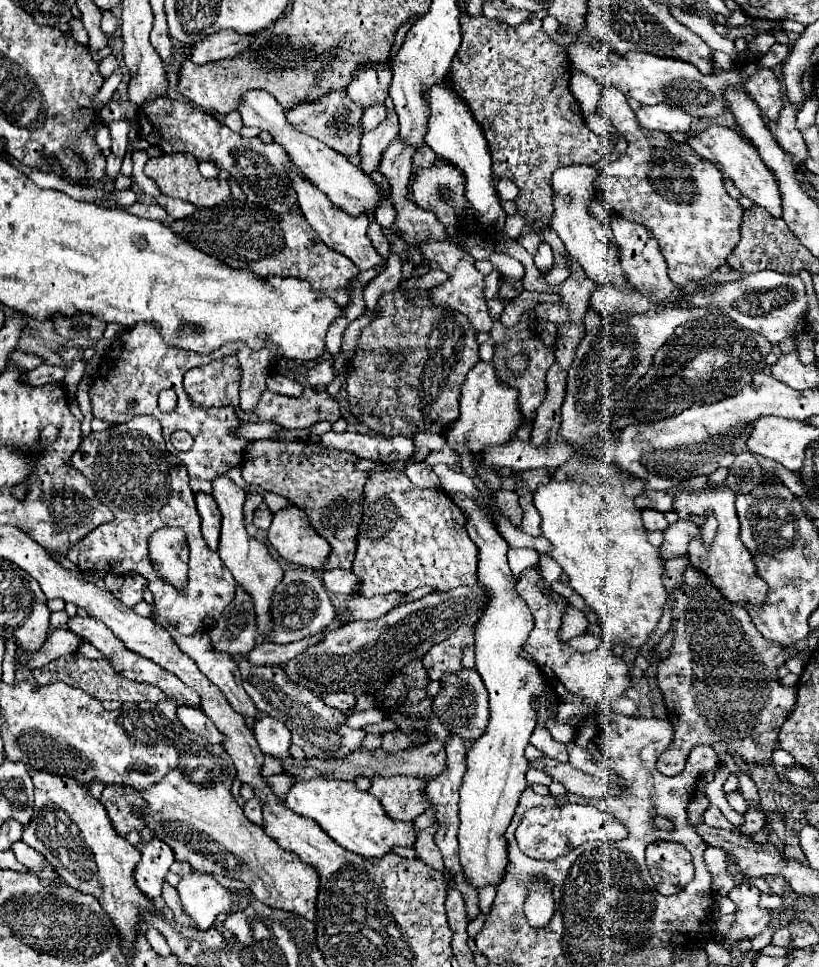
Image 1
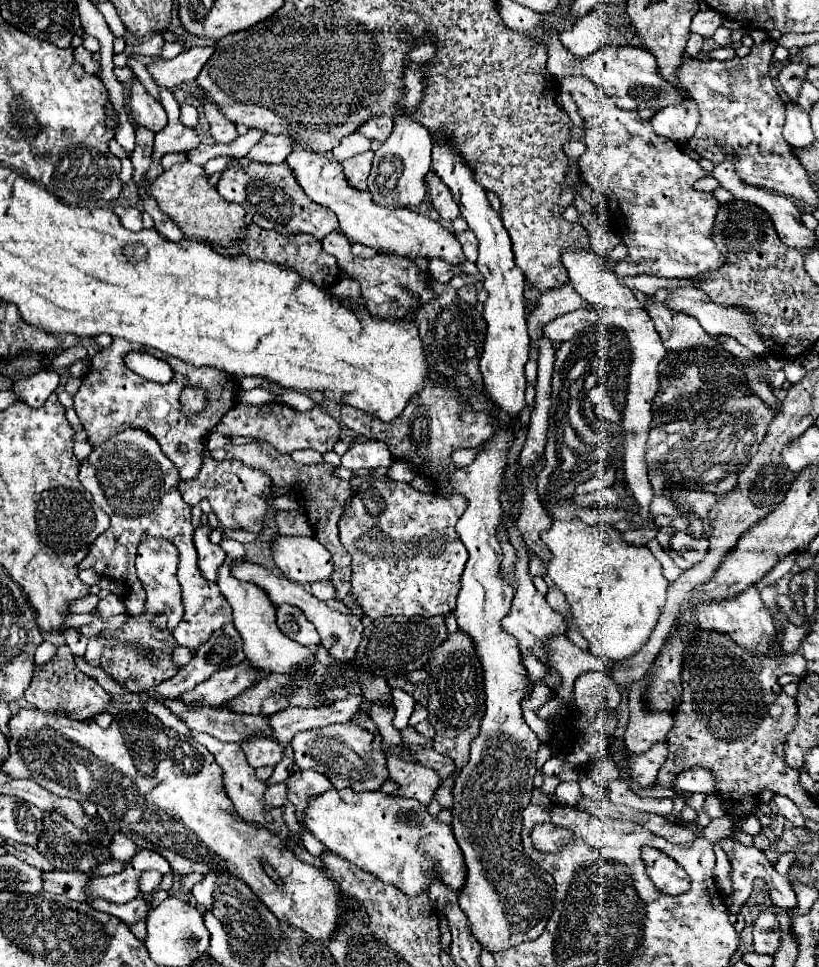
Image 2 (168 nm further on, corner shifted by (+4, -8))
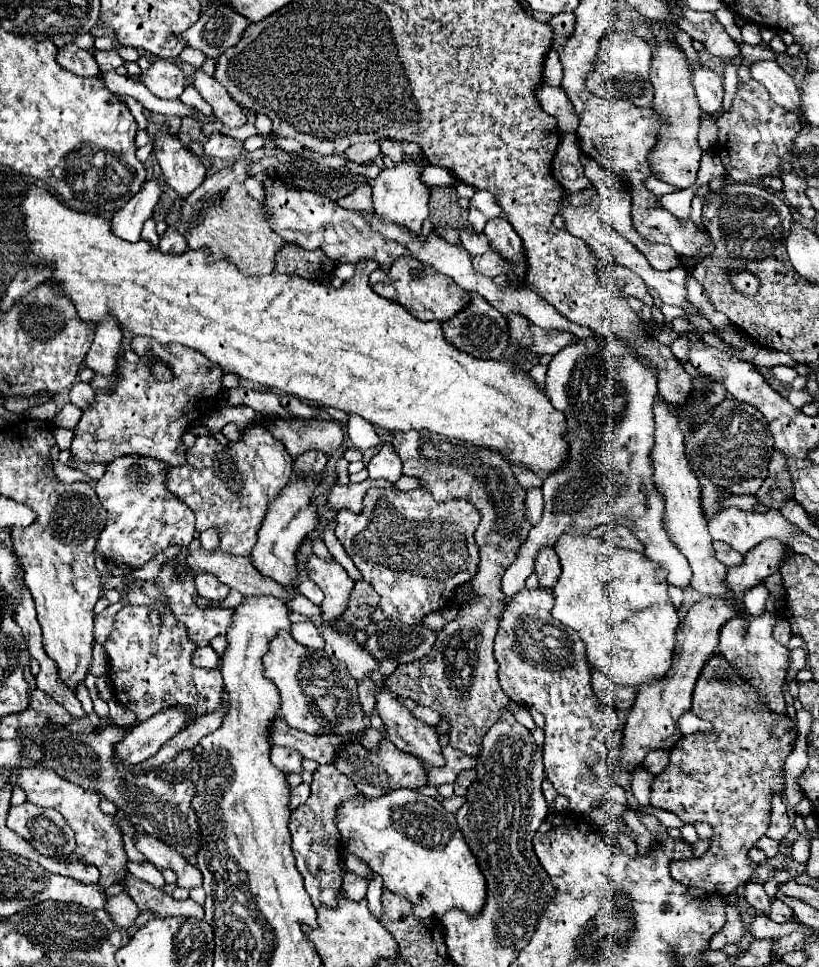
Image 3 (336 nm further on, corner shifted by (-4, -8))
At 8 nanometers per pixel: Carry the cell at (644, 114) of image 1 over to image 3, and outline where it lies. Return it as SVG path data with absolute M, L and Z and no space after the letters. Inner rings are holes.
M697 69L693 73L693 85L697 93L697 101L701 111L711 113L721 107L723 101L723 85L715 71L711 69Z

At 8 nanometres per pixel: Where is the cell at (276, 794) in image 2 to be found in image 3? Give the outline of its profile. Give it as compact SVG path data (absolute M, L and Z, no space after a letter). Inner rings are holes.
M301 783L297 787L291 787L291 803L289 803L291 809L295 809L301 803L305 803L307 799L309 799L309 785L307 783Z

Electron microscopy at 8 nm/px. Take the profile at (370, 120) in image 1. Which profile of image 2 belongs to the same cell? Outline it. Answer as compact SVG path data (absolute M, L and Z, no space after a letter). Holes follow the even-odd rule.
M355 131L355 133L347 135L345 139L341 139L341 143L331 153L339 163L343 163L345 159L351 159L363 151L369 151L369 149L371 149L371 141Z

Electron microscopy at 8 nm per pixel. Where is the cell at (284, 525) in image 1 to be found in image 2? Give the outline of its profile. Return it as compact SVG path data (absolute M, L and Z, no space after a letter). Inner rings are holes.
M279 535L273 541L273 559L283 575L297 583L331 581L331 555L317 539Z

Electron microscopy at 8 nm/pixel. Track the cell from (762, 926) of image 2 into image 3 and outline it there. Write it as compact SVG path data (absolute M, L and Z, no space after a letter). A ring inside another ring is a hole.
M749 883L747 887L745 887L745 899L749 901L749 905L759 913L759 915L769 915L769 907L771 907L771 903L773 903L773 899L765 893L765 889L763 889L763 885L759 885L759 883Z

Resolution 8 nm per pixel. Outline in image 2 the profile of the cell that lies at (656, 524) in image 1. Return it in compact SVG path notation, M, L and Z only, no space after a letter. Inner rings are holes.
M629 529L623 533L625 541L631 545L645 545L649 539L653 539L657 533L655 531L647 531L647 529Z

